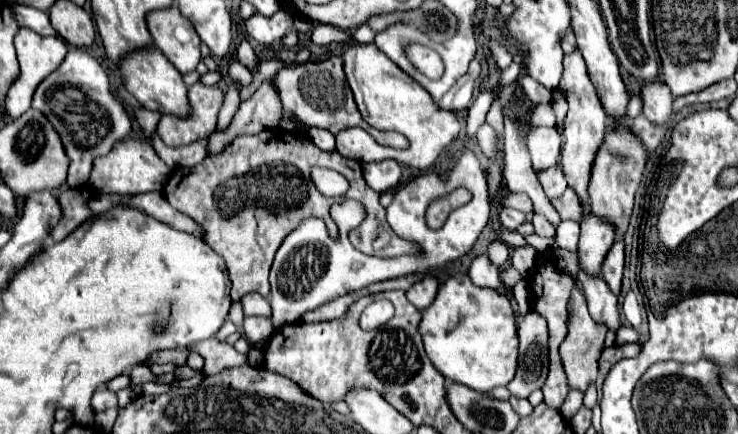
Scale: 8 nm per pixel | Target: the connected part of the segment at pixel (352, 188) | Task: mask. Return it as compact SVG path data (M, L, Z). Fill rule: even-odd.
M359 173L359 179L353 179L353 181L359 181L359 183L349 185L347 197L361 201L367 209L367 217L360 226L349 233L351 244L361 253L375 257L395 257L405 253L415 255L419 251L417 245L405 239L397 239L393 229L387 227L385 209L379 203L379 193L367 187L361 173Z

